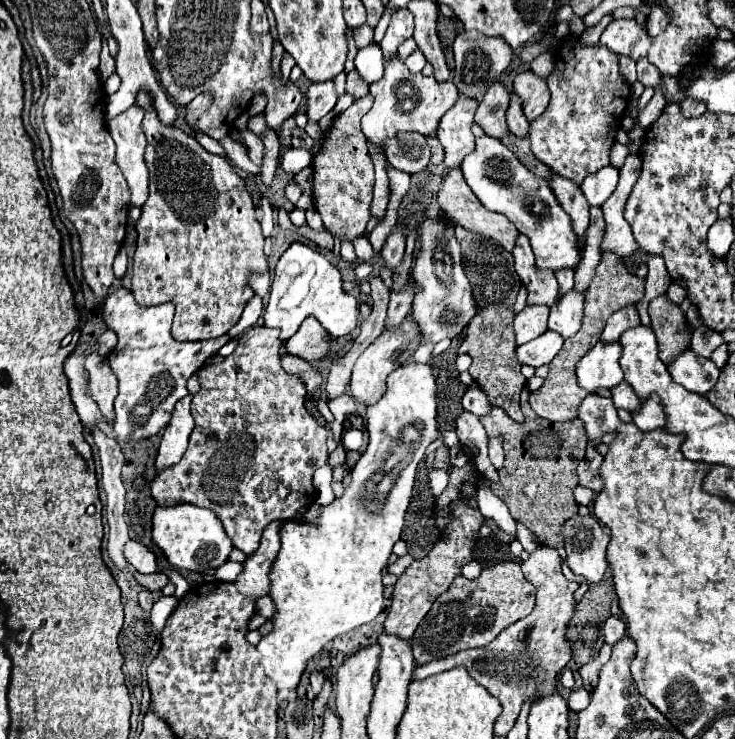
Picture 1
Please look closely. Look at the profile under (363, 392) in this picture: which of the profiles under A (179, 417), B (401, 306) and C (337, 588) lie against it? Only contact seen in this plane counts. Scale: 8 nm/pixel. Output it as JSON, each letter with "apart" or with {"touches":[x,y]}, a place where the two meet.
{"A":"apart","B":{"touches":[400,325]},"C":{"touches":[385,383]}}

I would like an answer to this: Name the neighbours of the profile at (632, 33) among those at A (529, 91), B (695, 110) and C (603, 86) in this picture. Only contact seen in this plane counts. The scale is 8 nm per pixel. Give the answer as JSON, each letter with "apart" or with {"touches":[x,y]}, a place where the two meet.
{"A":"apart","B":"apart","C":{"touches":[608,49]}}

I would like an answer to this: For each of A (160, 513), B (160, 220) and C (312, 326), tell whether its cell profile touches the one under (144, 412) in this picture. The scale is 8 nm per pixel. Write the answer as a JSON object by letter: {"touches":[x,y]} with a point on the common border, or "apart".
{"A":"apart","B":{"touches":[173,320]},"C":"apart"}

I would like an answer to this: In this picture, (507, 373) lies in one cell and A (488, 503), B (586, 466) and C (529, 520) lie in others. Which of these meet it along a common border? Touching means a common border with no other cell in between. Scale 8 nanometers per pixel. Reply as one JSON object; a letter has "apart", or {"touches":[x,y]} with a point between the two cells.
{"A":"apart","B":"apart","C":{"touches":[508,415]}}

